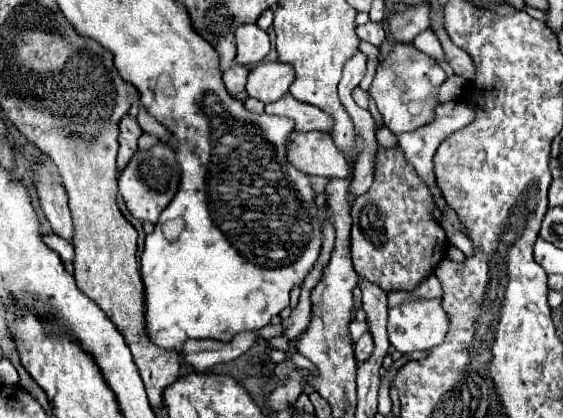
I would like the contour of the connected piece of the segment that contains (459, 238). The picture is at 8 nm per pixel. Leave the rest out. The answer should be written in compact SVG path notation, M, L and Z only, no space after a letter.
M454 232L454 234L450 234L450 236L448 236L448 240L450 240L452 244L456 244L456 248L464 252L464 256L472 256L474 248L472 248L470 238L466 238L466 236L464 236L464 234L460 234L460 232Z

